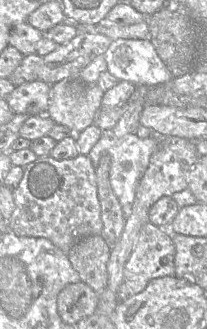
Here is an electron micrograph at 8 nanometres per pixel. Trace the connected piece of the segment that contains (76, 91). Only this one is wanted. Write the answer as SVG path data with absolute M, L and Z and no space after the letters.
M78 78L63 79L51 85L46 115L55 124L79 134L95 123L104 93L99 83L89 84Z

